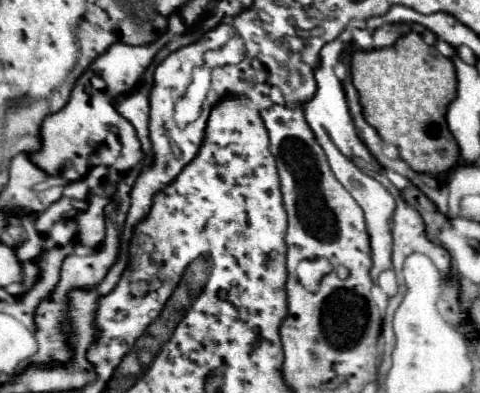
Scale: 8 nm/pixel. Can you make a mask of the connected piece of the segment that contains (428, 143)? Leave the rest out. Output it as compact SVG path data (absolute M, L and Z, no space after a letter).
M407 33L397 39L397 47L385 49L371 49L371 51L357 51L351 57L351 77L353 85L359 91L359 101L363 107L365 121L379 133L385 143L397 147L399 157L409 163L413 171L439 175L449 169L459 159L459 147L455 137L449 133L445 123L447 105L457 95L457 77L451 59L443 57L435 47L427 45L419 33Z

